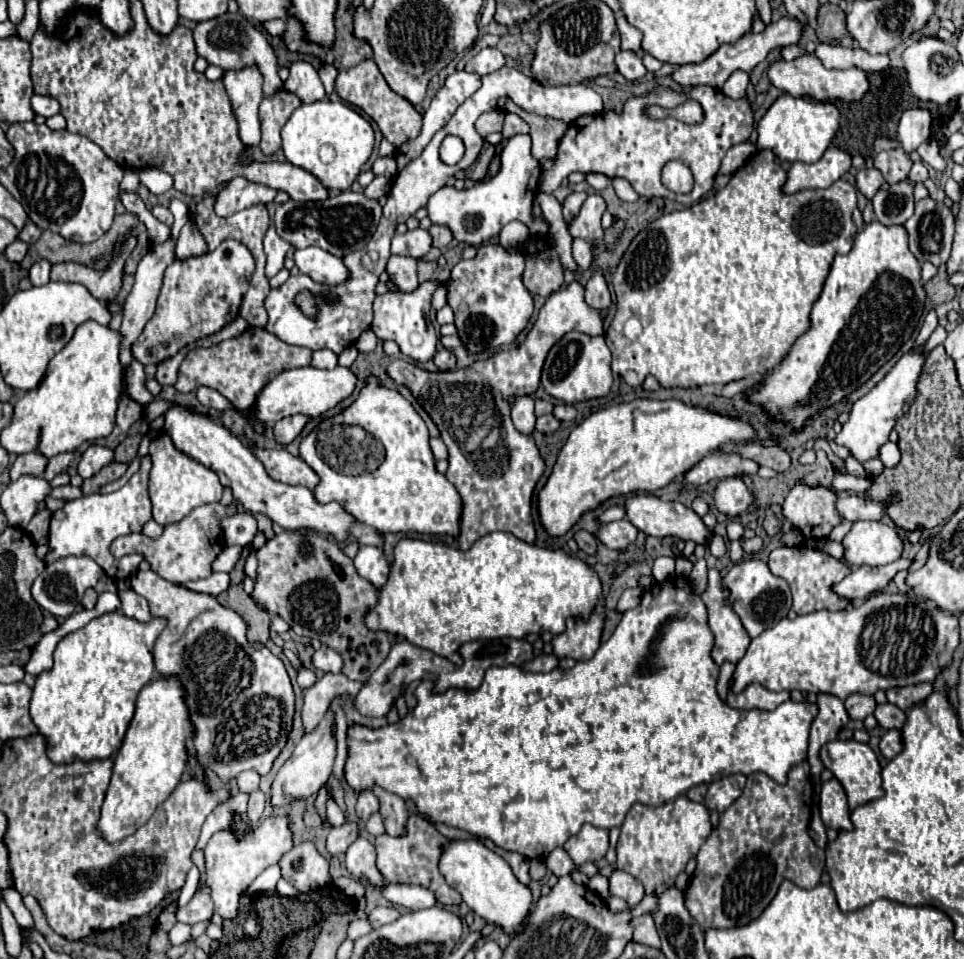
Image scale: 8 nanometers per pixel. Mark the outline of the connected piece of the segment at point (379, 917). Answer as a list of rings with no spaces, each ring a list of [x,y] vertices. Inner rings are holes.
[[[376,906],[376,908],[374,908],[370,914],[368,914],[368,920],[370,920],[372,928],[376,930],[376,928],[380,928],[380,926],[384,926],[384,924],[390,924],[390,922],[394,922],[398,916],[400,916],[400,912],[398,912],[396,908]]]

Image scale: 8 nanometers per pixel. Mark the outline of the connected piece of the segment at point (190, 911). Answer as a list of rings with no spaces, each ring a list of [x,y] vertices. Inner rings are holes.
[[[194,896],[184,908],[176,912],[176,920],[190,926],[202,920],[210,920],[210,916],[212,916],[212,902],[206,896]]]

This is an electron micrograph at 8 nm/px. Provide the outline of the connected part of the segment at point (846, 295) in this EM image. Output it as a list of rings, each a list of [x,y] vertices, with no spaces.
[[[878,220],[866,224],[864,230],[858,232],[854,248],[848,254],[834,258],[822,294],[812,306],[810,328],[794,342],[792,350],[778,366],[760,376],[758,384],[744,394],[744,398],[754,406],[762,406],[770,424],[802,432],[814,416],[842,402],[910,340],[922,318],[924,304],[926,292],[920,282],[920,264],[908,250],[908,234],[904,226],[882,226]]]

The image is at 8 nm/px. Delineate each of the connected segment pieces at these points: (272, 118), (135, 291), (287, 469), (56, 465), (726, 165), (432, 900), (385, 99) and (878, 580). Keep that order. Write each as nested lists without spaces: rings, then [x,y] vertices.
[[[280,90],[274,96],[268,96],[260,104],[260,124],[262,124],[262,140],[260,148],[268,148],[268,154],[280,148],[280,132],[282,126],[288,122],[292,112],[300,106],[300,98]]]
[[[166,240],[164,244],[152,246],[150,252],[138,264],[138,270],[134,274],[134,286],[132,286],[126,302],[124,302],[124,318],[122,318],[122,328],[120,328],[120,334],[122,334],[122,342],[120,342],[120,364],[122,364],[122,370],[126,370],[130,366],[130,362],[132,362],[132,344],[138,340],[140,332],[144,330],[144,324],[148,324],[148,320],[152,318],[164,270],[176,258],[174,256],[174,246],[176,246],[174,240]]]
[[[250,446],[258,460],[264,464],[266,472],[284,484],[294,484],[294,486],[306,486],[314,490],[320,482],[316,472],[302,460],[292,454],[288,454],[284,448],[282,450],[256,450]]]
[[[58,454],[58,456],[50,458],[48,460],[48,466],[46,466],[46,472],[44,472],[44,480],[52,480],[62,470],[66,472],[68,466],[70,466],[70,460],[72,460],[72,454]]]
[[[750,140],[732,146],[732,148],[726,152],[724,160],[722,160],[720,174],[724,174],[724,172],[734,172],[734,170],[742,168],[744,162],[746,162],[754,152],[756,152],[756,142],[750,142]]]
[[[388,884],[380,890],[382,896],[392,902],[394,906],[404,906],[408,910],[422,910],[432,908],[436,904],[436,896],[424,886],[410,886],[410,884]]]
[[[364,60],[358,66],[340,72],[336,78],[336,94],[350,102],[352,106],[358,106],[360,110],[364,110],[380,128],[380,132],[384,134],[384,138],[388,142],[392,142],[396,148],[400,148],[400,144],[416,138],[420,134],[420,120],[422,114],[408,104],[408,100],[404,100],[400,94],[396,94],[384,80],[384,76],[380,74],[378,66],[372,60]]]
[[[900,558],[892,564],[876,566],[876,568],[854,568],[840,584],[834,586],[834,592],[838,596],[856,600],[856,598],[868,598],[874,592],[880,592],[888,586],[888,582],[896,576],[900,570],[908,570],[912,560]]]

